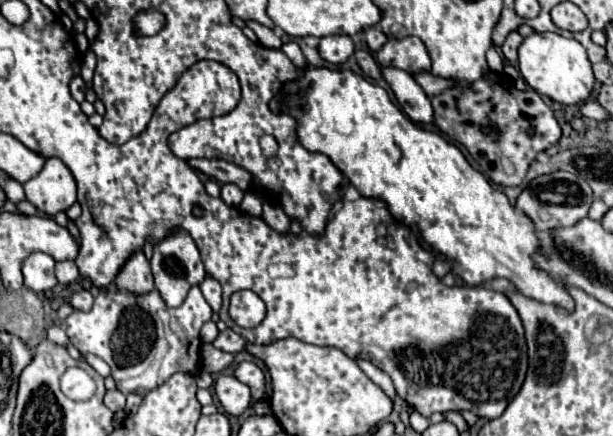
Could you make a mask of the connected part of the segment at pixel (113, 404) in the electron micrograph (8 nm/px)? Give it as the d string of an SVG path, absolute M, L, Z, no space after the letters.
M118 389L106 391L106 395L104 395L104 405L106 405L110 411L124 409L124 407L126 407L126 397L124 397Z

